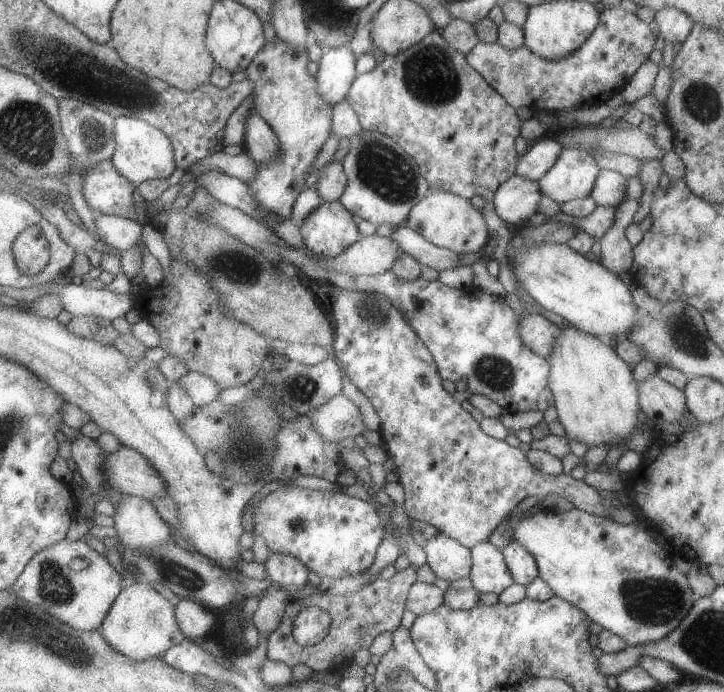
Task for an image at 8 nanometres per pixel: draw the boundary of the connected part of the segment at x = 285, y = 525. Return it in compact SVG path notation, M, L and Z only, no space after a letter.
M303 487L286 488L267 492L255 509L255 534L264 536L268 540L271 552L292 554L300 558L310 570L316 572L326 583L336 578L348 575L364 574L375 561L376 553L385 530L375 504L368 504L360 498L350 498L342 491L326 491Z

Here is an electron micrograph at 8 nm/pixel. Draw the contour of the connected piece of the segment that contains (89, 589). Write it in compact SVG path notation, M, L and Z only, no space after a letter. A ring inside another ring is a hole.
M67 538L36 555L36 558L28 564L27 570L24 571L12 589L20 598L44 606L48 612L52 612L52 616L60 618L62 622L66 622L74 628L81 631L100 631L115 602L127 587L124 576L110 564L106 555L103 556L98 550L94 550L92 546L83 542L82 539L74 541Z

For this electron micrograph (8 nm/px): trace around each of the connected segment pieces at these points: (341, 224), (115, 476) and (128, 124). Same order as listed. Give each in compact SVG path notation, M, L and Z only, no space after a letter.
M327 201L301 223L305 243L313 252L326 257L344 254L358 242L360 232L355 217L342 201Z
M122 446L116 452L110 453L106 460L106 478L110 488L122 492L122 494L138 495L151 501L156 500L158 496L172 496L168 492L168 482L164 480L164 476L154 468L154 464L148 460L148 456L144 456L142 452L133 448Z
M124 115L117 117L116 138L118 139L118 148L114 155L116 166L124 176L138 186L146 181L170 178L178 170L176 146L162 128L146 120Z

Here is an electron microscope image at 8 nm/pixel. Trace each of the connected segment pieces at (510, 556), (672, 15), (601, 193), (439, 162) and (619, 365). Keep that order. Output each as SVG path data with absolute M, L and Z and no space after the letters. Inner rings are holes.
M512 540L502 552L515 583L526 586L539 577L536 559L522 544Z
M666 7L655 13L655 21L658 24L660 35L664 36L665 42L680 42L684 44L688 34L694 28L694 21L678 8Z
M601 169L596 176L590 196L596 201L597 206L612 206L617 209L626 201L627 178L613 170Z
M438 29L404 52L385 56L372 72L357 75L347 99L362 128L395 140L416 161L420 174L434 192L451 192L464 200L482 196L487 202L494 202L500 185L517 174L518 154L514 144L521 135L522 122L515 108L468 64L464 54L444 40Z
M576 328L562 329L562 332L554 340L549 364L548 384L554 396L559 420L564 426L568 438L574 438L574 440L586 444L586 448L606 444L611 449L623 444L631 451L646 452L652 446L653 440L659 436L659 432L657 430L642 430L643 411L640 408L638 383L633 377L628 363L616 354L607 340L599 339L584 331L576 330Z

